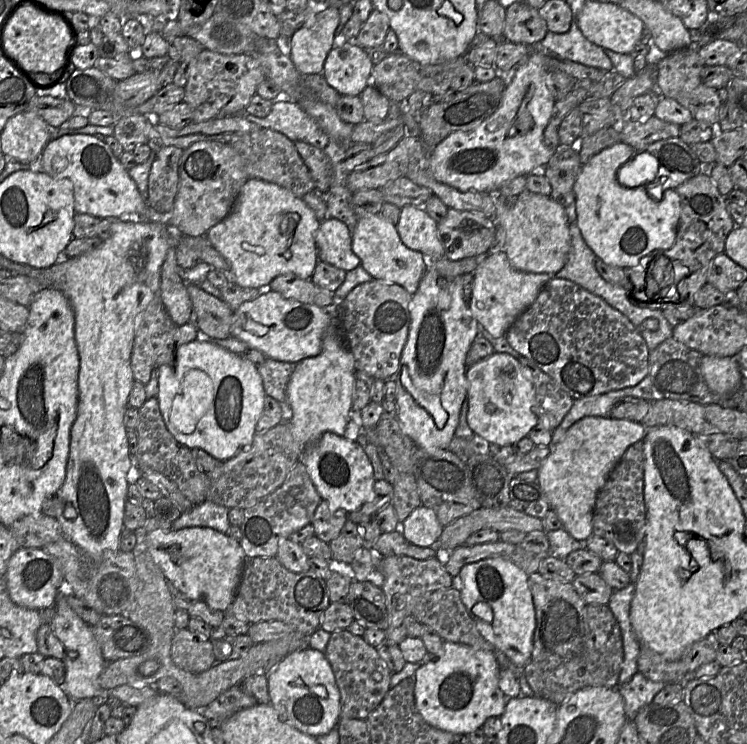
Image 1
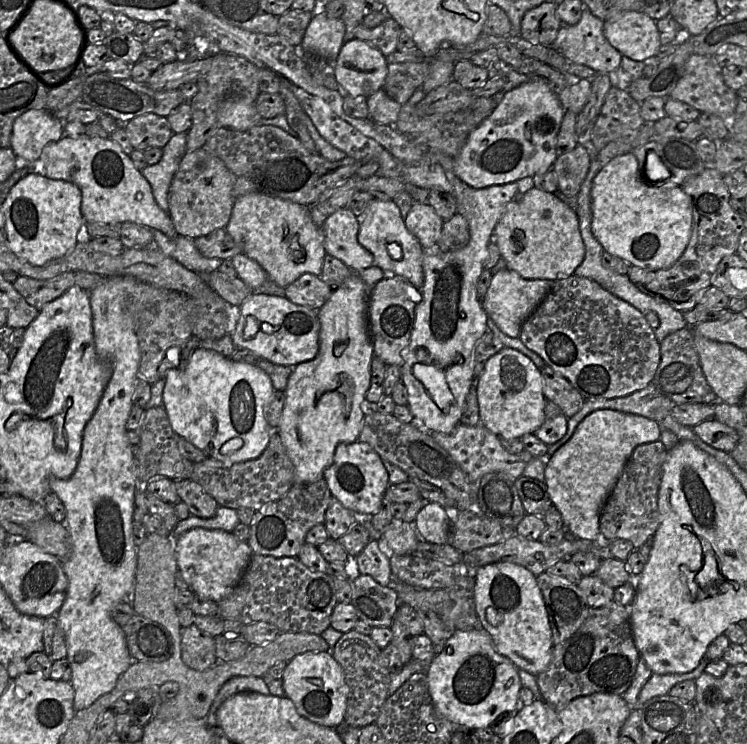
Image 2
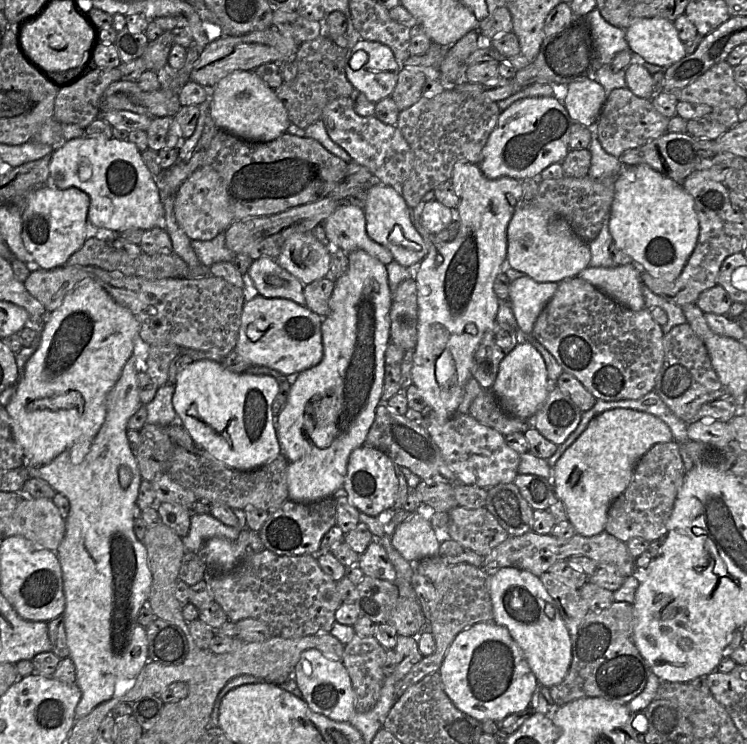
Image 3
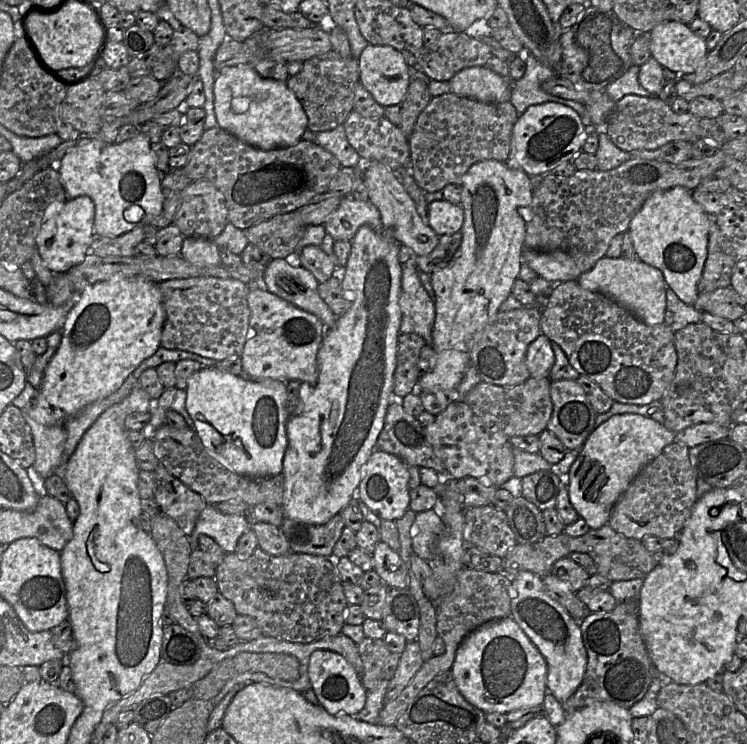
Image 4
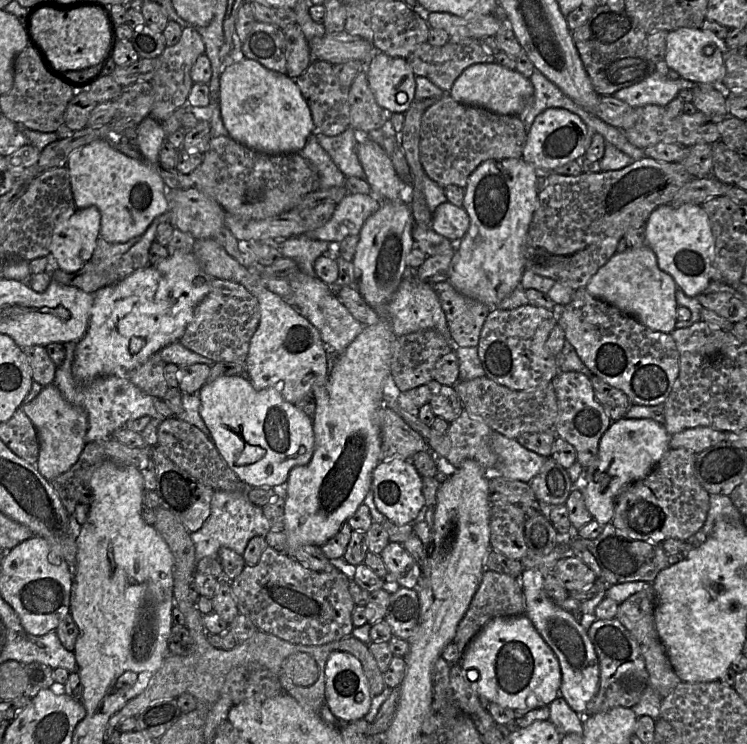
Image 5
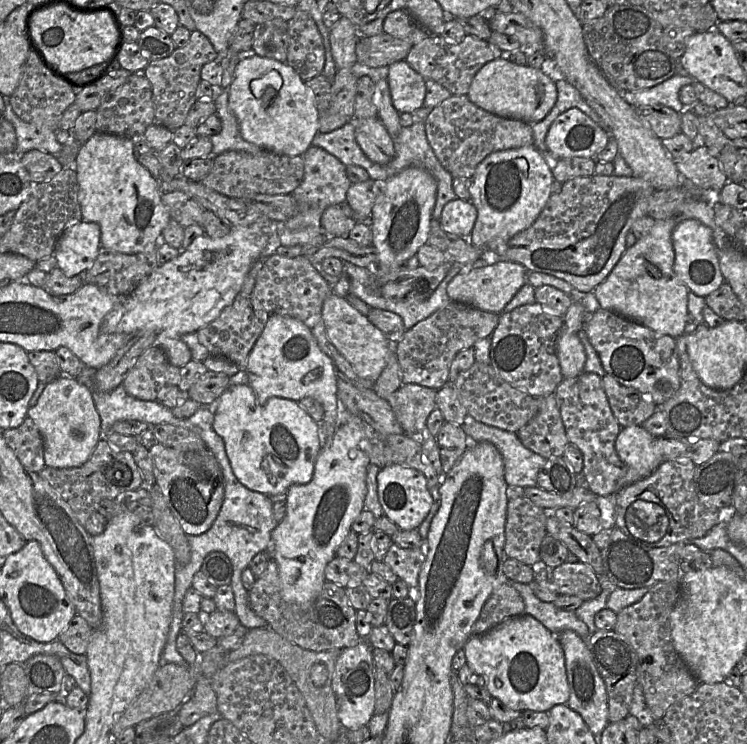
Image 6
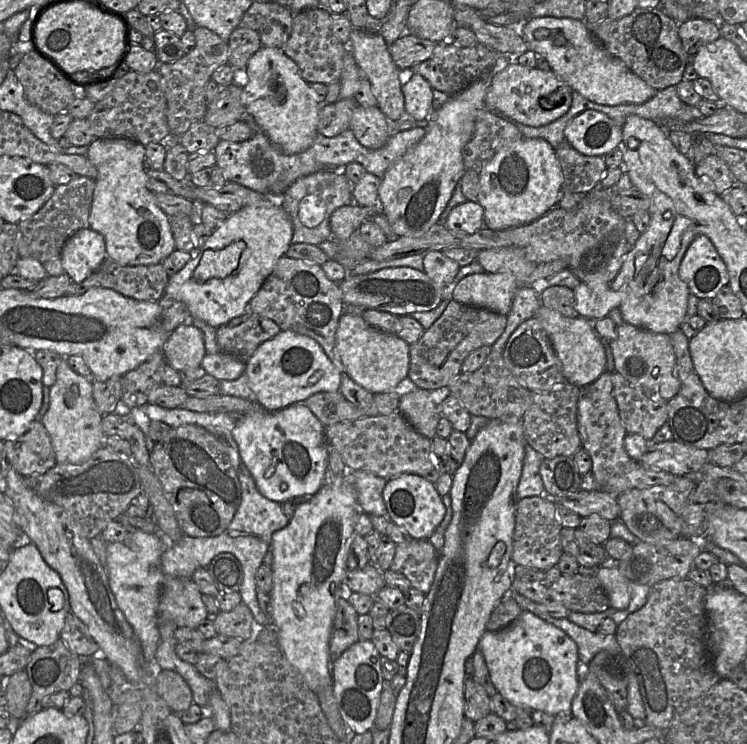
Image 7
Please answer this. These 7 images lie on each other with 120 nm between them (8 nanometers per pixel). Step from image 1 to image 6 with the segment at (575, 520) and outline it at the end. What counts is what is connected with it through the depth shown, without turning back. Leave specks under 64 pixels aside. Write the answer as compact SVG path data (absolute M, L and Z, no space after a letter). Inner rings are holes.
M632 425L622 427L615 441L615 449L622 462L635 469L641 479L651 475L662 463L653 451L655 438L642 425Z

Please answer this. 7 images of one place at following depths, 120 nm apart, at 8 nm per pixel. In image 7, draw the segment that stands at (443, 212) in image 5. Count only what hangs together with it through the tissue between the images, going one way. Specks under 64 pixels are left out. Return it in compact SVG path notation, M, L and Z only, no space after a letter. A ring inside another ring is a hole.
M476 201L455 206L443 225L452 232L476 233L484 227L484 208Z

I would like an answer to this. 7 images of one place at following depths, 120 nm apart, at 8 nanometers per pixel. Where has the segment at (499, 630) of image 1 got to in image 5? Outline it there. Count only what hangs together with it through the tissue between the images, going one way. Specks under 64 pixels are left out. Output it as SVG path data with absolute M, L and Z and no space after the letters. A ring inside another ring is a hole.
M538 568L524 569L520 577L524 595L525 613L547 645L557 656L561 668L562 681L560 695L579 715L585 716L587 704L599 688L599 663L587 631L570 611L560 607L544 590L544 576Z

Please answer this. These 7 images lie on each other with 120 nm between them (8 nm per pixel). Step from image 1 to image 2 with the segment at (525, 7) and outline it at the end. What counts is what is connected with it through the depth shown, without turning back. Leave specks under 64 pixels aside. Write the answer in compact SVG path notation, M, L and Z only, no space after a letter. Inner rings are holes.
M544 2L528 10L521 21L520 36L533 44L551 46L563 25L556 9L556 2Z

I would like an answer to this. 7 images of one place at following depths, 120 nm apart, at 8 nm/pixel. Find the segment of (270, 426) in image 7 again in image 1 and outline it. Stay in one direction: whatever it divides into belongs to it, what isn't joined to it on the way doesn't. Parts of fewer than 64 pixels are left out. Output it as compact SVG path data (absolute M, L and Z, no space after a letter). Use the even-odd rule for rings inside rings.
M195 339L180 345L172 364L158 369L157 400L164 423L180 444L202 449L219 461L226 461L251 445L256 424L264 409L266 393L257 367L241 355L228 351L212 340Z

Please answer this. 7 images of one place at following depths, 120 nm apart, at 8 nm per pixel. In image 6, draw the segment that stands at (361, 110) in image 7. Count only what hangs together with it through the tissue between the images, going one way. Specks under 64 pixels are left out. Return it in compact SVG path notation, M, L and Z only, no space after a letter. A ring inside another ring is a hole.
M378 117L355 119L355 139L374 163L385 165L395 156L393 139Z

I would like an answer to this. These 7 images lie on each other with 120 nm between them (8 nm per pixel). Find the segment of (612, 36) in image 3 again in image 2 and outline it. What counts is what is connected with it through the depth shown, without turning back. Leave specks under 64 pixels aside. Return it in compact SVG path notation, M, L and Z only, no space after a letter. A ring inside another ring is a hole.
M583 3L580 20L575 25L562 25L551 47L574 63L586 65L599 74L607 74L620 66L622 54L609 43L603 30L604 21L594 16Z

